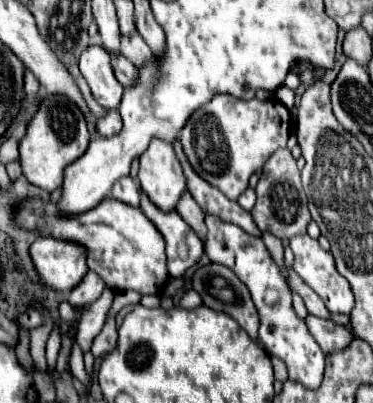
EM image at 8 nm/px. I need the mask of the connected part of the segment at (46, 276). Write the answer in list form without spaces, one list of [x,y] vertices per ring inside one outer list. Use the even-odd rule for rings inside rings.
[[[40,235],[30,247],[30,255],[44,283],[56,291],[72,289],[88,271],[86,249],[74,241]]]

